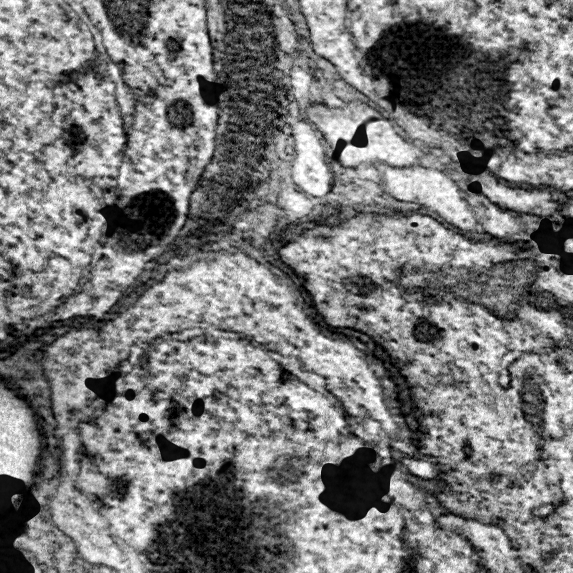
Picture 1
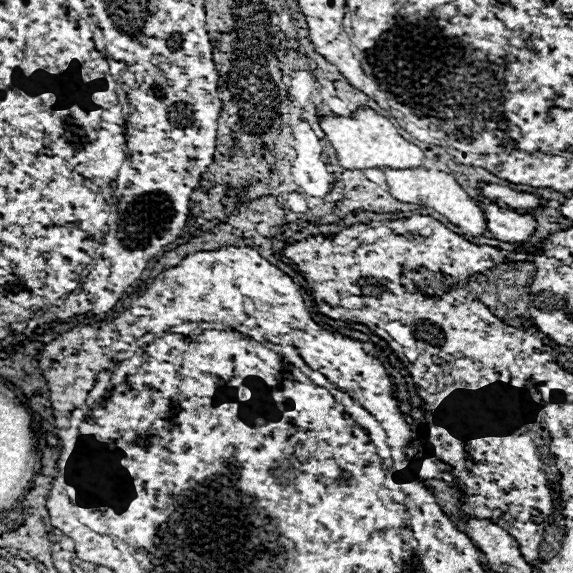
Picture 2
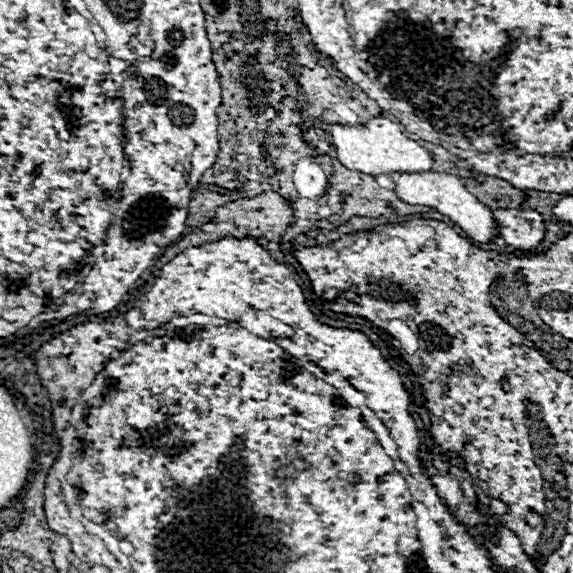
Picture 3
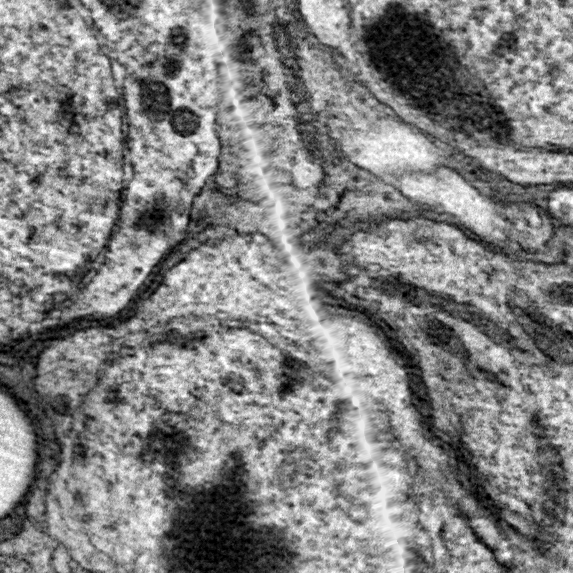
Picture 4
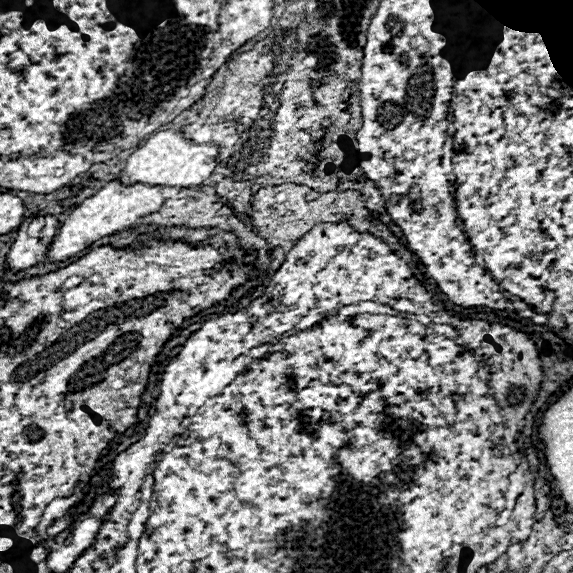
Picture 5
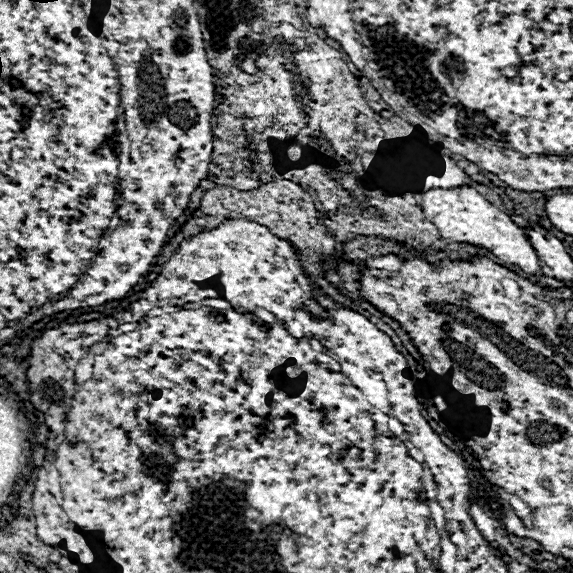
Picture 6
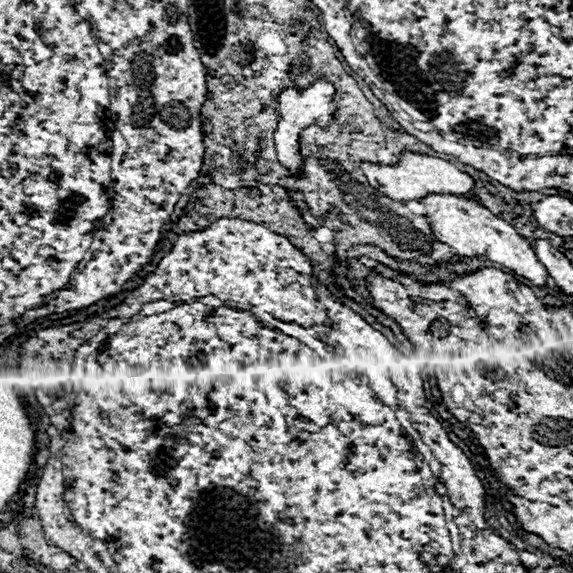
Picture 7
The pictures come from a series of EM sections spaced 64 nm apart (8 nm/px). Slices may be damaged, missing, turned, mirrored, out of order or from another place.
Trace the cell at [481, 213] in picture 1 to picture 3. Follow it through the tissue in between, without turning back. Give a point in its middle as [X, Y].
[522, 230]

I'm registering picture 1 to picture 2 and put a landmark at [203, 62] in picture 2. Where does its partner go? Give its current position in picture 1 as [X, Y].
[203, 62]

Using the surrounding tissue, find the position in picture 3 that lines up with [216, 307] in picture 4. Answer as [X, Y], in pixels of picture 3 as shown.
[214, 300]

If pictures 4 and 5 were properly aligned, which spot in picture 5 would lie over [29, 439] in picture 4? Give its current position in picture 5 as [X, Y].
[545, 432]

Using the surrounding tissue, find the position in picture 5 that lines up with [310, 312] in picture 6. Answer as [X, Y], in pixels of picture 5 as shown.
[262, 312]

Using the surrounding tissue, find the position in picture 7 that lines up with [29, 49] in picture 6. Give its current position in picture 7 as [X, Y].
[22, 50]

